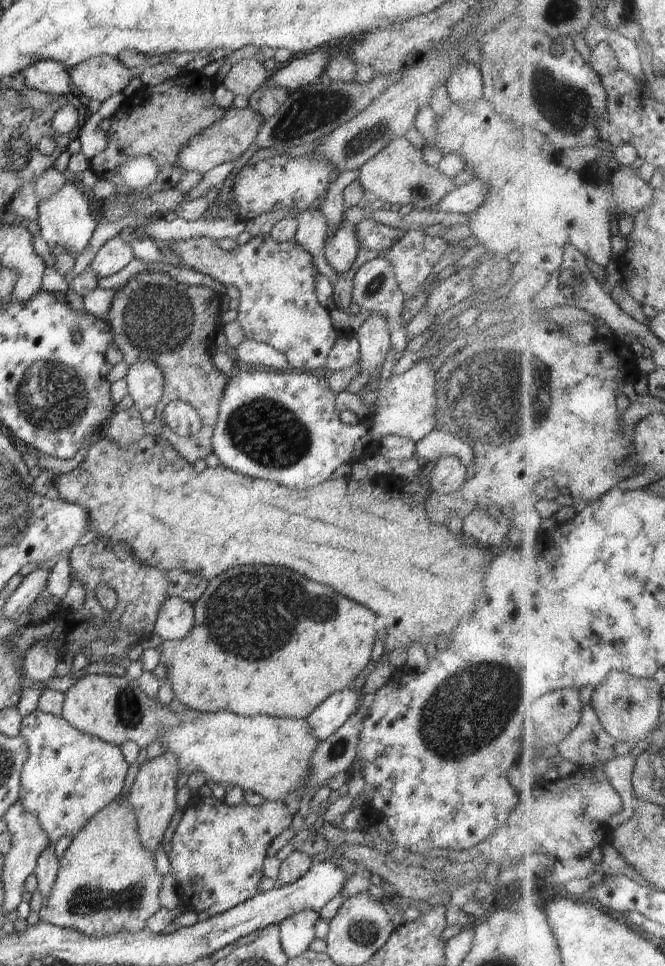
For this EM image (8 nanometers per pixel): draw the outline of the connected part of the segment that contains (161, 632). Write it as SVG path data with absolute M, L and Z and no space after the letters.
M168 598L162 606L160 606L160 612L158 612L157 620L154 625L153 635L159 636L162 641L176 641L184 640L194 626L195 611L192 604L180 600L180 598Z

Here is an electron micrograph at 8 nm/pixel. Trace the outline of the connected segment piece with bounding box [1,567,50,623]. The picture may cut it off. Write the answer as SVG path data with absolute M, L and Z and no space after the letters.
M39 567L24 577L18 589L6 600L6 604L1 610L2 616L6 616L8 620L21 623L26 617L28 608L42 594L48 578L50 578L50 570Z

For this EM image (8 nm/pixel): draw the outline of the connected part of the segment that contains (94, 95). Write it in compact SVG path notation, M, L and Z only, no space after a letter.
M98 56L86 60L68 70L74 91L85 101L93 99L100 103L122 93L133 80L129 69L114 56Z

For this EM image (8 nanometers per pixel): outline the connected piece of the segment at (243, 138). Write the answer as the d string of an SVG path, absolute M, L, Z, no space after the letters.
M249 107L242 109L231 108L226 111L222 120L204 130L196 138L192 138L188 142L188 146L184 146L178 152L178 162L184 168L185 173L198 172L202 175L221 164L234 162L254 144L263 122L262 116L256 114Z

